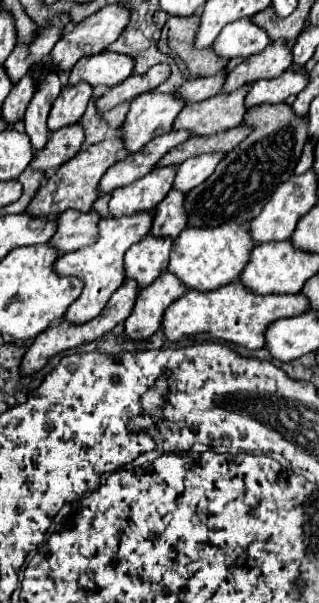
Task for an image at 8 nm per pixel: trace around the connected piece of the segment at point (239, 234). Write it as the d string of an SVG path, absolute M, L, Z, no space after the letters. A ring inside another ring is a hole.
M234 222L216 226L216 228L186 228L180 232L178 238L174 238L172 244L172 254L170 254L170 264L168 270L184 282L188 290L198 290L198 292L210 292L220 286L226 286L234 280L238 280L242 268L248 262L250 250L254 248L248 230L240 228Z

